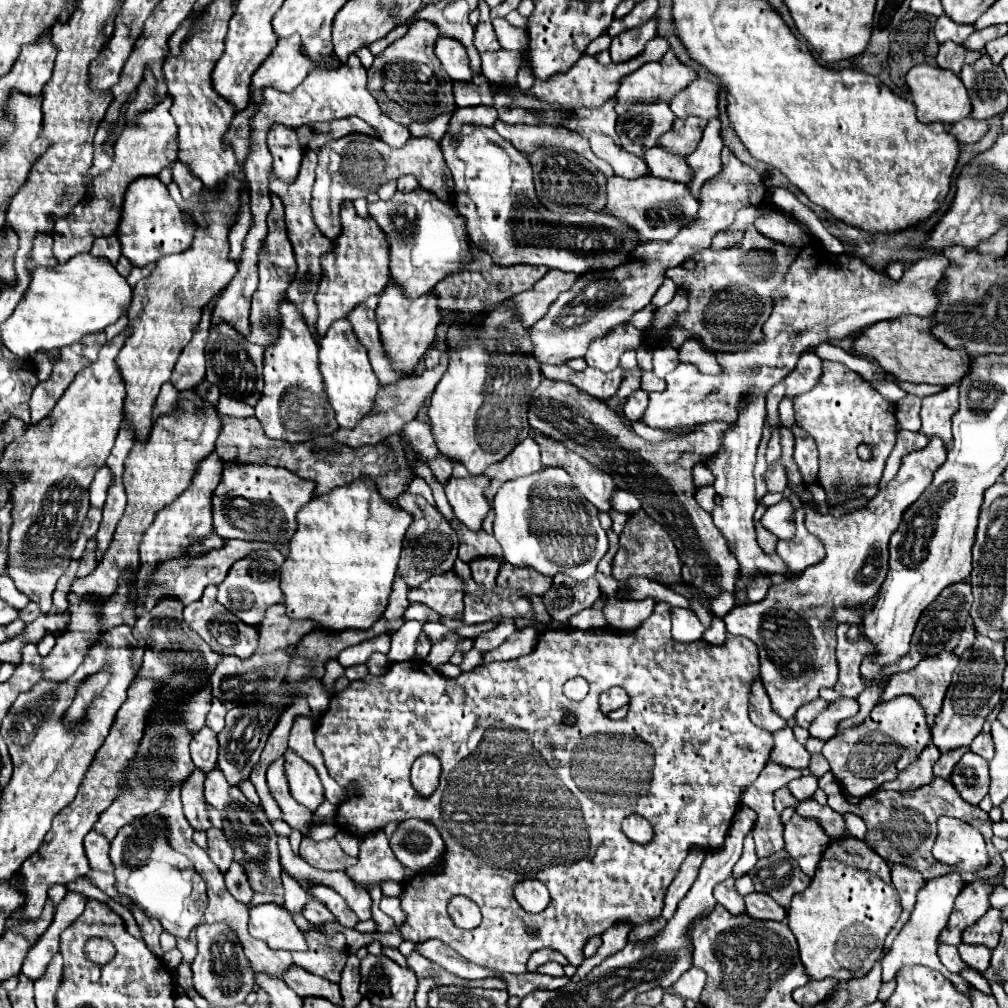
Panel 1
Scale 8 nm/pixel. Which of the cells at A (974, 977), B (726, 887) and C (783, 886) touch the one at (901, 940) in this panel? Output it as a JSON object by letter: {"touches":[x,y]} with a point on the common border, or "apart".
{"A":{"touches":[965,979]},"B":"apart","C":"apart"}

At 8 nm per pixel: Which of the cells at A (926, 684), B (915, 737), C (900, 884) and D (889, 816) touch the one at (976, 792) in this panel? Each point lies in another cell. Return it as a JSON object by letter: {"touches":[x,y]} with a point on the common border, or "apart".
{"A":"apart","B":"apart","C":"apart","D":{"touches":[961,796]}}

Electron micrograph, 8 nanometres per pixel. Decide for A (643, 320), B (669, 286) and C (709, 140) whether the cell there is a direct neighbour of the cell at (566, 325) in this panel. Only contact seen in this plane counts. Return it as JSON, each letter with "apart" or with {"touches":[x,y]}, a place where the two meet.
{"A":{"touches":[639,311]},"B":{"touches":[656,291]},"C":{"touches":[716,173]}}

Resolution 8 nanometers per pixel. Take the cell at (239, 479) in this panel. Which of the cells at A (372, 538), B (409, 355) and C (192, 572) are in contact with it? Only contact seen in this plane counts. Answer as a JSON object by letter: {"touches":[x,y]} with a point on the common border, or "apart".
{"A":{"touches":[296,521]},"B":"apart","C":{"touches":[252,540]}}

